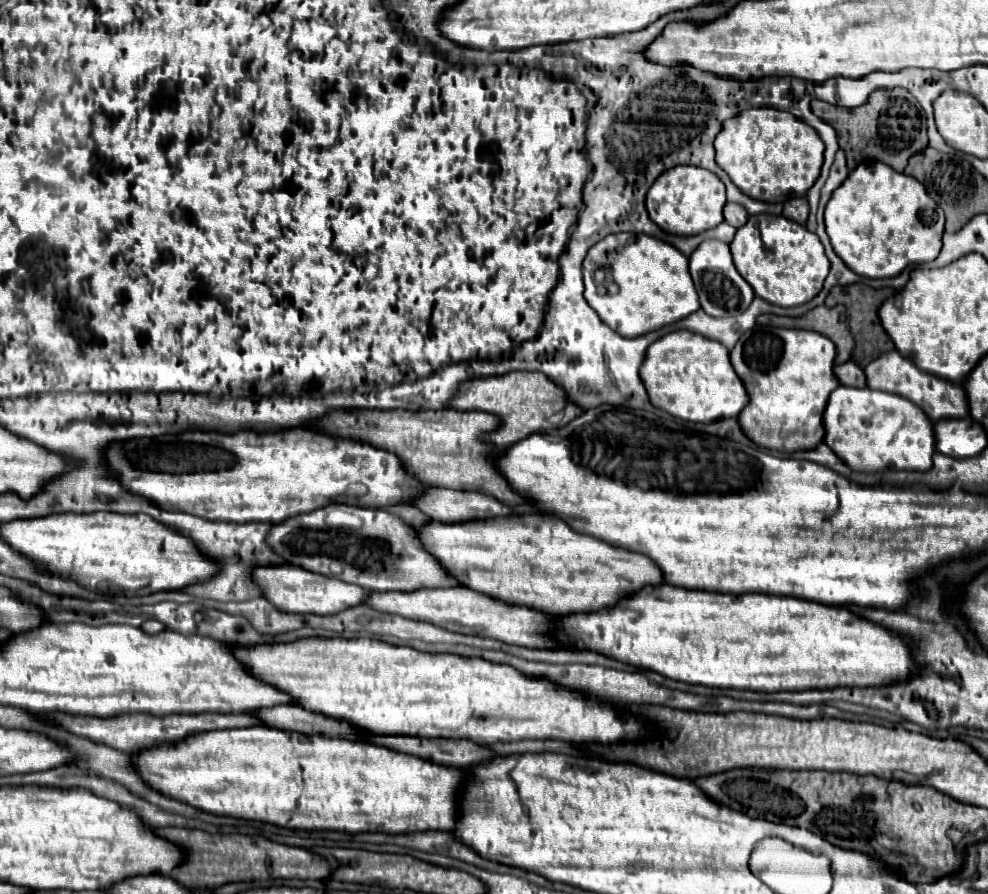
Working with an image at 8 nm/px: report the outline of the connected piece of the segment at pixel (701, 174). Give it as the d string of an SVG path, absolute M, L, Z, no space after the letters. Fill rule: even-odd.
M678 165L664 171L646 195L646 209L650 219L666 233L674 235L698 235L706 229L716 227L724 221L722 207L726 203L726 189L724 183L710 171L692 167L692 165Z

